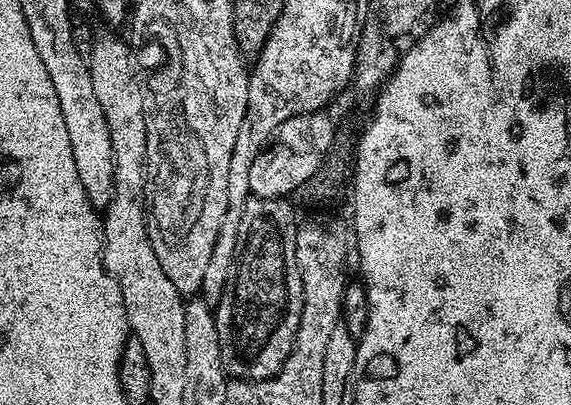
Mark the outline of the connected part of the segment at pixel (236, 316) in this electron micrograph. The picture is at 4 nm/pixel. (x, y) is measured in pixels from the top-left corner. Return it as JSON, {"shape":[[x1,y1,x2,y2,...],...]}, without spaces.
{"shape":[[251,196,246,202,246,219,244,222,244,236,240,241,240,248,237,258,234,262,234,272,232,280,222,295,222,300,216,306,214,318,216,319,216,327,220,335,220,351,222,352,222,365,226,368,227,374,231,378,239,381,263,381,269,377,274,377,280,371,280,367,284,367,284,363,288,359,288,355,294,346,296,339,296,331,300,327,300,315,302,314,302,276,298,270,296,263,296,231,299,222,294,221,294,209,290,206,291,202,286,199,271,199,268,197]]}

